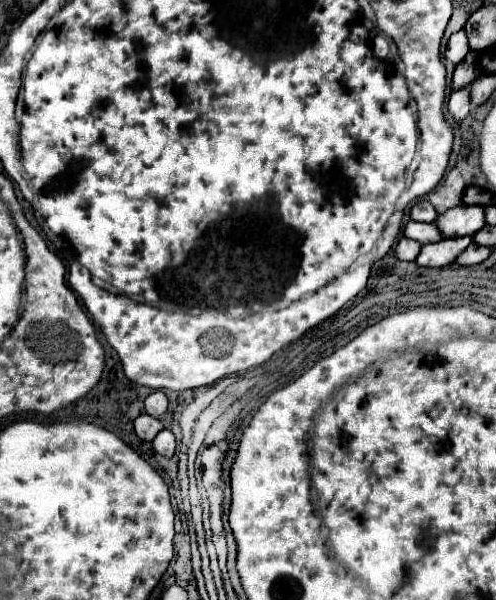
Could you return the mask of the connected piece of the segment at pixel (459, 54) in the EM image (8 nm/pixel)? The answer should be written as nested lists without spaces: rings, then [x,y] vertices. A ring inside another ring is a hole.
[[[460,30],[456,34],[450,36],[448,44],[446,44],[446,52],[444,52],[444,58],[452,64],[460,64],[468,54],[468,44],[466,44],[466,32]]]

